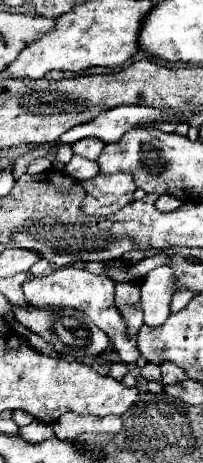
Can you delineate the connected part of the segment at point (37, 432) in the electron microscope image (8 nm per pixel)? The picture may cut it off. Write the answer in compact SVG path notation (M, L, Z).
M33 420L29 426L21 428L21 436L23 436L23 440L27 440L27 442L31 442L31 444L39 444L39 442L43 442L43 440L53 438L55 434L53 434L53 426L51 426L51 424L35 422L35 420Z

